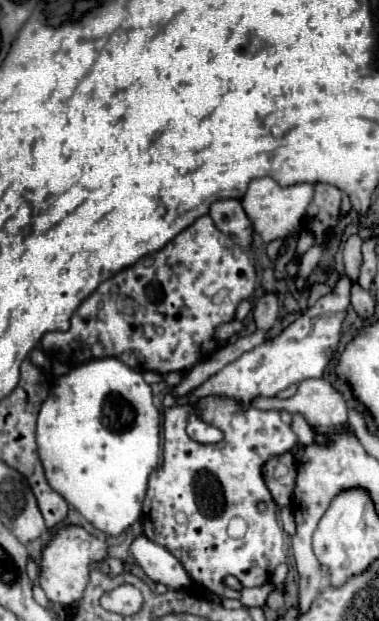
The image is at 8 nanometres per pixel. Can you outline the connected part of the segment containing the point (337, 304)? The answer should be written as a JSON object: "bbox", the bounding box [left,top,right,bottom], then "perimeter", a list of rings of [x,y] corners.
{"bbox":[186,277,350,443],"perimeter":[[[342,277],[336,283],[332,293],[328,293],[320,301],[316,301],[316,305],[312,305],[304,315],[300,315],[280,335],[264,341],[256,349],[248,351],[248,355],[238,357],[236,361],[226,365],[222,371],[218,371],[218,375],[212,375],[208,381],[204,381],[200,387],[196,387],[188,399],[188,405],[192,409],[188,413],[186,433],[198,443],[222,441],[224,433],[200,417],[198,401],[204,397],[210,397],[210,395],[228,397],[228,399],[238,401],[242,407],[250,407],[252,401],[258,397],[274,397],[292,383],[300,383],[310,377],[322,377],[326,365],[334,357],[334,351],[336,351],[336,345],[340,339],[342,319],[346,317],[348,303],[350,303],[350,279]]]}

